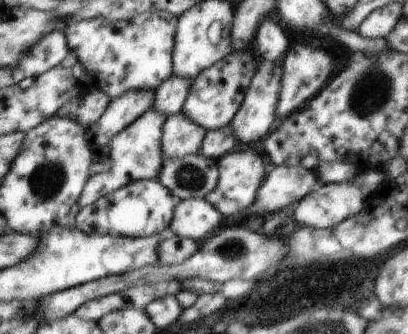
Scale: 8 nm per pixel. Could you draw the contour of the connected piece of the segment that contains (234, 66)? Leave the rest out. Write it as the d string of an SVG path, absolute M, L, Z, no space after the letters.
M252 45L243 46L239 50L231 51L231 54L215 62L211 66L201 70L195 78L190 81L189 90L181 111L193 124L203 126L203 130L211 131L228 126L239 108L251 77L258 63L257 53Z

